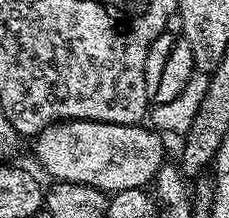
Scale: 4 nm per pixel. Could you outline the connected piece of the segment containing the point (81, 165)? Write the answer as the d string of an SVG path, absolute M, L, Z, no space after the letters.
M68 121L48 126L35 137L36 156L41 166L55 181L86 184L107 194L138 190L155 181L155 176L165 165L163 135L151 127L106 124L102 121Z

